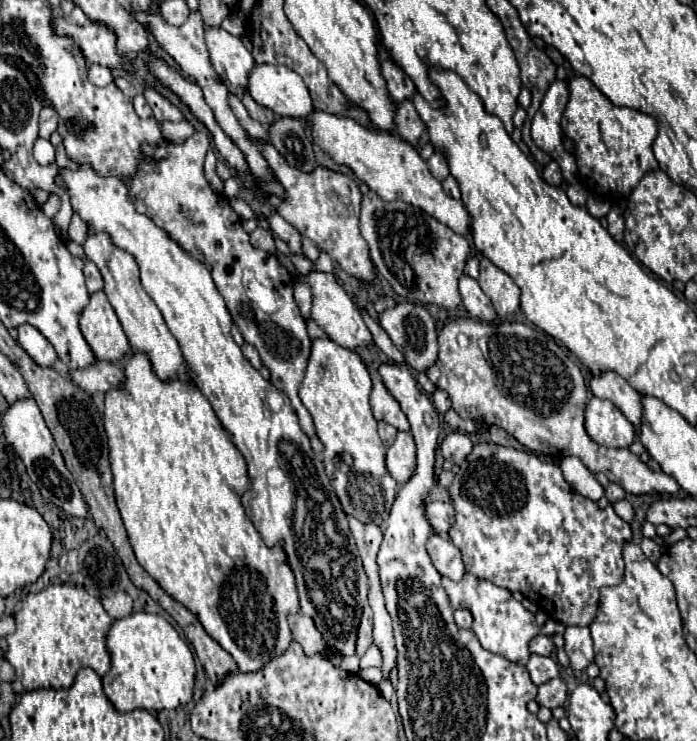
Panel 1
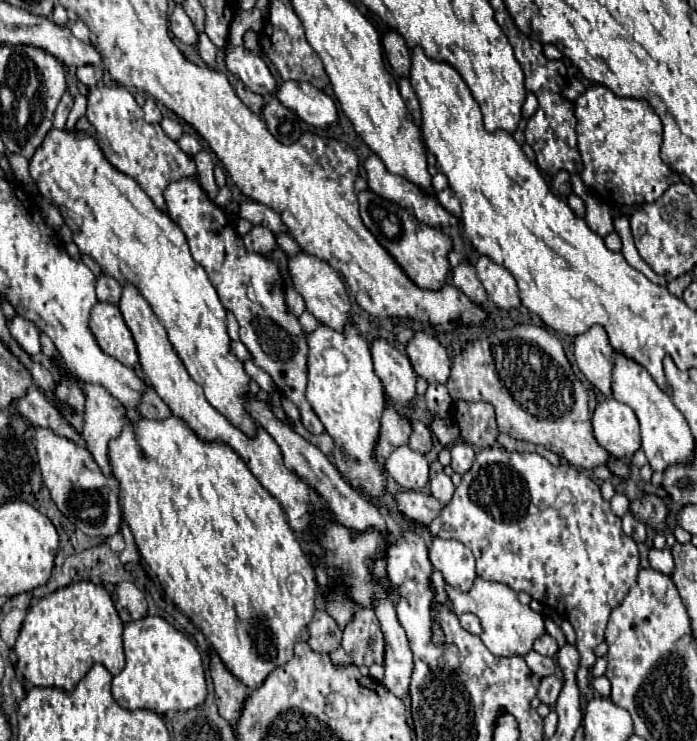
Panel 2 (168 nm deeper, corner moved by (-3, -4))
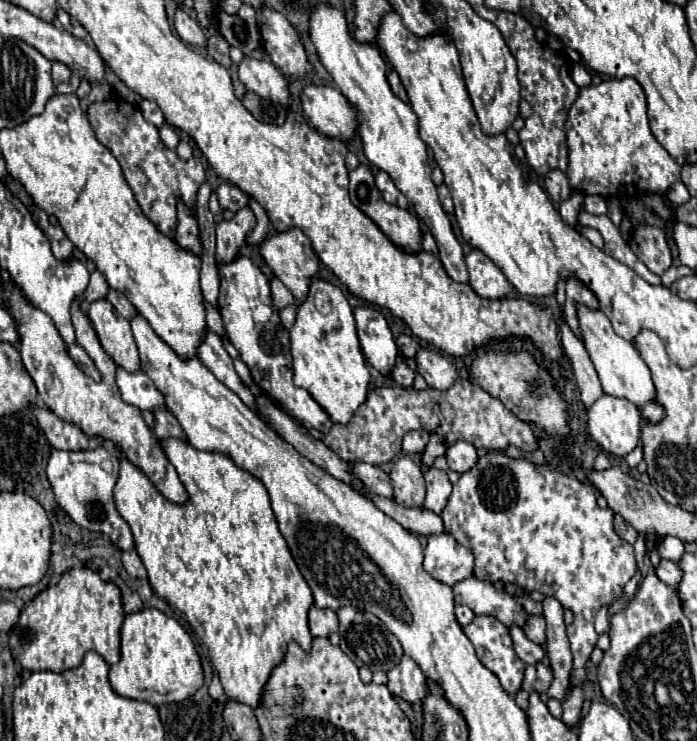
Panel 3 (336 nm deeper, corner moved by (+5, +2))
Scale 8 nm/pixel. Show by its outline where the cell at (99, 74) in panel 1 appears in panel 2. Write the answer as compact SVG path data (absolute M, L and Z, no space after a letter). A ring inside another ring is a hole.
M84 65L84 67L78 67L76 69L76 77L80 83L84 83L86 87L94 87L100 83L104 71L100 67L94 67L94 65Z

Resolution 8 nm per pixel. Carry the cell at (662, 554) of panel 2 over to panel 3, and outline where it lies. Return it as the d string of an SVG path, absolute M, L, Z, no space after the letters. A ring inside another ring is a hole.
M662 559L660 567L656 569L656 575L660 581L668 583L668 587L672 587L672 589L676 589L676 583L680 583L680 567L676 567L674 561Z

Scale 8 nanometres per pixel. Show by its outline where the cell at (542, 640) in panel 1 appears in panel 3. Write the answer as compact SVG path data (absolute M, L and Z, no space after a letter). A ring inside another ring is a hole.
M530 615L528 623L524 623L524 633L530 641L544 645L546 643L546 623L540 615Z

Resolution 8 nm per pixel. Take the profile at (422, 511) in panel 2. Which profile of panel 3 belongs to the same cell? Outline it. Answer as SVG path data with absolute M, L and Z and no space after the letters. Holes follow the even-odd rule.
M348 463L350 473L374 495L378 497L392 497L390 477L376 465L370 463Z

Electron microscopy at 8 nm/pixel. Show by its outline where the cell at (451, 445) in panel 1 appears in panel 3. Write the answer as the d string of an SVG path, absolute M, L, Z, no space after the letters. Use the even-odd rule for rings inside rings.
M456 441L452 447L448 447L446 451L446 459L452 471L456 471L458 475L462 475L464 471L470 471L476 465L478 459L478 451L472 443L468 441Z

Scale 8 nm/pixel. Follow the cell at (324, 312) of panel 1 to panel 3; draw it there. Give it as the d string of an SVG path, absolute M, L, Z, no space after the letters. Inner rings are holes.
M292 227L288 231L274 231L274 233L270 233L264 239L264 243L260 245L260 255L264 257L264 261L268 263L272 273L290 289L290 293L298 301L304 301L308 297L310 279L314 275L318 275L318 257L312 251L310 239L298 227Z

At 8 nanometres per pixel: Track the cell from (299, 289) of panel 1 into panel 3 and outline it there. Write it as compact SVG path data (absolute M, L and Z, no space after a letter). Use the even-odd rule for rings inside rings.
M272 279L272 299L274 299L274 309L282 309L282 307L296 303L294 295L278 279Z

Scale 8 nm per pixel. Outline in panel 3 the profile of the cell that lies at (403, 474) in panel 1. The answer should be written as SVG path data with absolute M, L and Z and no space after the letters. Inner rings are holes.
M400 457L390 471L390 485L394 491L394 501L404 507L422 507L426 497L426 483L420 465L412 457Z

